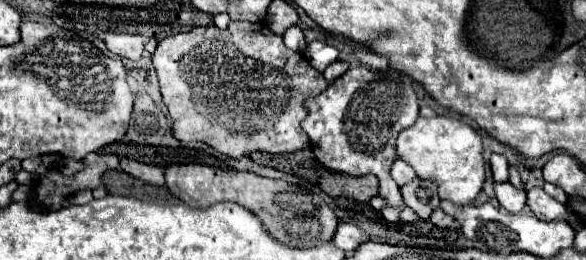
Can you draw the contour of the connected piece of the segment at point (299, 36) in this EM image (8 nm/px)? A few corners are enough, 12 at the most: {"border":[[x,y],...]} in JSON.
{"border":[[297,25],[283,33],[289,49],[303,53],[307,41]]}

